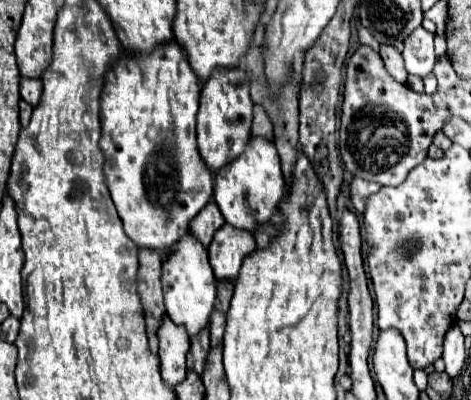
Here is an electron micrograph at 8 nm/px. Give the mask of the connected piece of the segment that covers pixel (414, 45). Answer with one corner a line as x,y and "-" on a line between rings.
418,27
404,39
402,51
408,73
416,73
420,77
426,77
432,73
436,55
434,55
434,35
428,33
424,27

